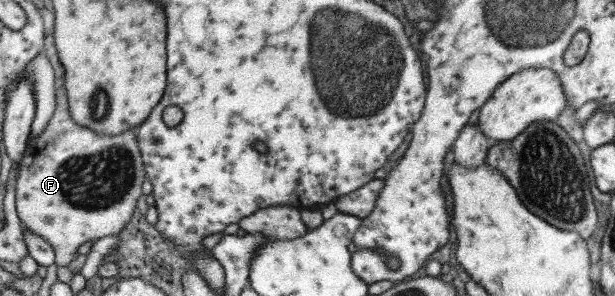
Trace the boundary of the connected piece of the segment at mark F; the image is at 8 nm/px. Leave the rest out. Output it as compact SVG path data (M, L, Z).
M64 85L55 90L55 105L49 121L42 129L41 135L38 135L34 141L26 147L26 152L23 153L22 159L19 160L17 175L16 175L16 213L19 222L24 228L32 231L32 233L43 236L44 240L51 243L54 248L55 263L57 266L68 266L68 264L76 258L76 252L80 244L88 241L96 241L102 237L116 235L132 217L136 202L141 195L141 185L146 179L143 169L143 162L141 161L141 154L137 145L137 130L130 128L112 136L111 134L96 134L86 126L80 126L74 119L71 118L70 110L67 102L66 89Z

